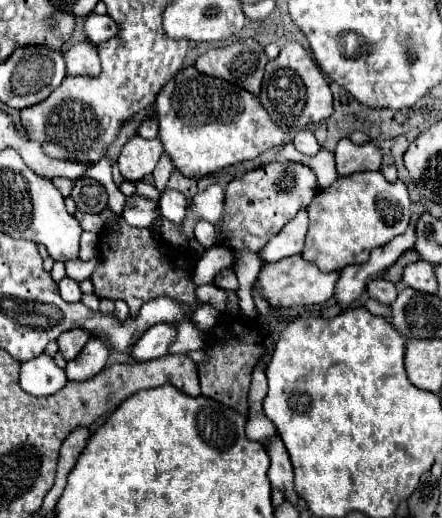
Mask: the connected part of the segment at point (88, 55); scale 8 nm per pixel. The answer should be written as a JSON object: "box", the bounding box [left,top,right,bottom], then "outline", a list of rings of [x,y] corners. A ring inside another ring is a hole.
{"box":[63,44,101,76],"outline":[[[75,44],[63,54],[67,62],[67,76],[99,76],[101,60],[93,44]]]}

